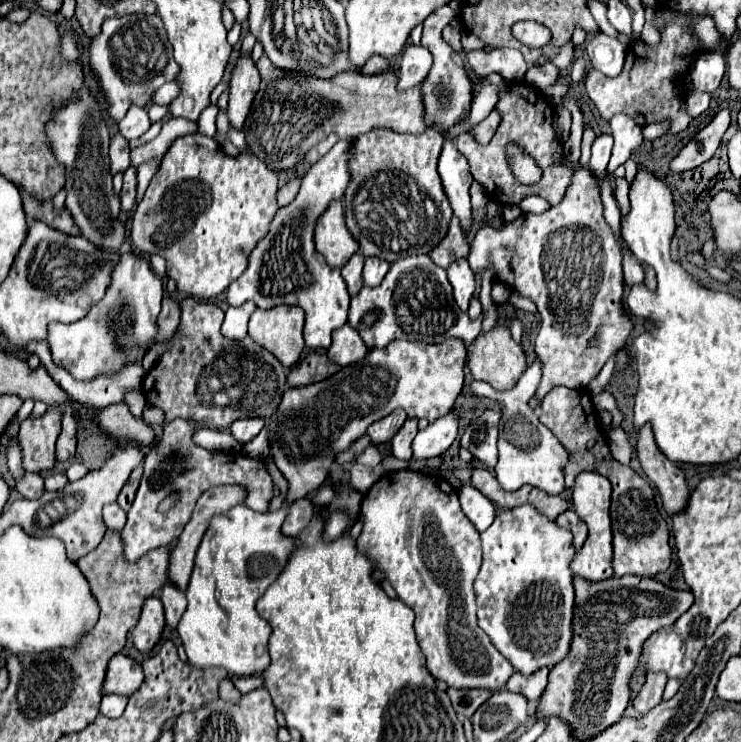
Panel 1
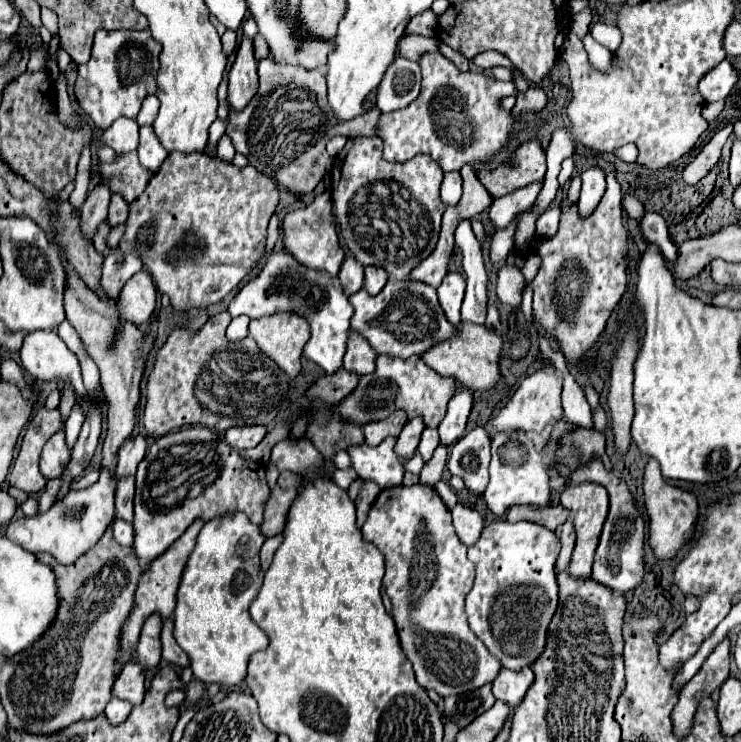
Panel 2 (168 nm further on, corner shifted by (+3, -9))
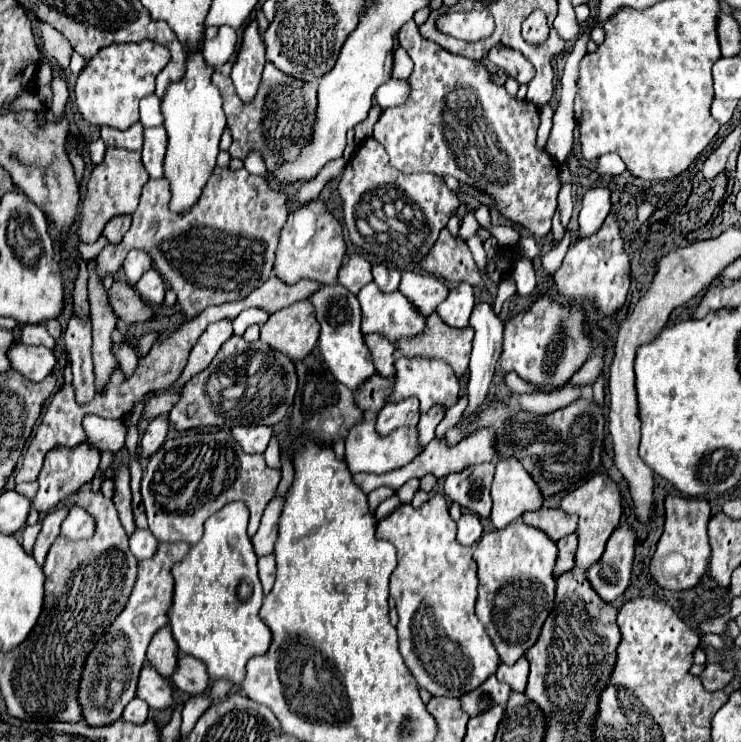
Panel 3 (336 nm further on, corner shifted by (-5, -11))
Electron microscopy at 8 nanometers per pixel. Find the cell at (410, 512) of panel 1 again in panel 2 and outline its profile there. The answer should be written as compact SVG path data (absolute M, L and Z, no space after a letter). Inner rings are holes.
M424 484L392 486L388 490L382 490L368 512L368 518L362 526L362 536L386 558L384 588L392 600L392 616L398 628L402 650L414 664L416 682L426 690L436 690L442 698L490 684L500 672L502 664L470 630L464 610L464 598L474 584L476 566L466 556L468 548L456 538L456 530L452 530L450 510L438 492L432 486Z

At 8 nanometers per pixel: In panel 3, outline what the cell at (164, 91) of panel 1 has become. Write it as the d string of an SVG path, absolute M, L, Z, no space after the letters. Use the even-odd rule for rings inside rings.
M156 94L140 100L140 122L144 128L160 126L164 122L164 116L160 112L160 98Z

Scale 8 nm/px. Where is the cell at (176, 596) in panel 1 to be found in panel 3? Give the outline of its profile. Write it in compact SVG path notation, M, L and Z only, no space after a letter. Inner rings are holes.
M180 654L178 656L178 668L172 676L172 682L178 690L188 692L190 696L198 696L202 694L208 684L210 684L210 676L206 672L206 664L200 660L194 660L192 656Z

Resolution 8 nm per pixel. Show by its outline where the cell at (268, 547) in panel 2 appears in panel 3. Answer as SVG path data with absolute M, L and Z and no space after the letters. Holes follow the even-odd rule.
M264 556L258 560L258 576L260 576L260 582L262 582L262 590L264 594L268 590L272 590L274 586L274 576L276 576L276 564L274 564L274 556Z

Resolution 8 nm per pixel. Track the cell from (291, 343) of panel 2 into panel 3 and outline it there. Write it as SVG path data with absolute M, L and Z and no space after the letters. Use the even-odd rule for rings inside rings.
M308 300L278 310L260 330L260 340L270 348L284 352L292 362L312 352L320 334L314 308Z

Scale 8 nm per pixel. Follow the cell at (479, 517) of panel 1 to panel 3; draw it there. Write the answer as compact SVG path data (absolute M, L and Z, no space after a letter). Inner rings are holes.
M464 512L462 518L458 520L458 534L456 540L462 546L474 546L482 536L482 522L480 518L476 518L476 514L472 512Z

